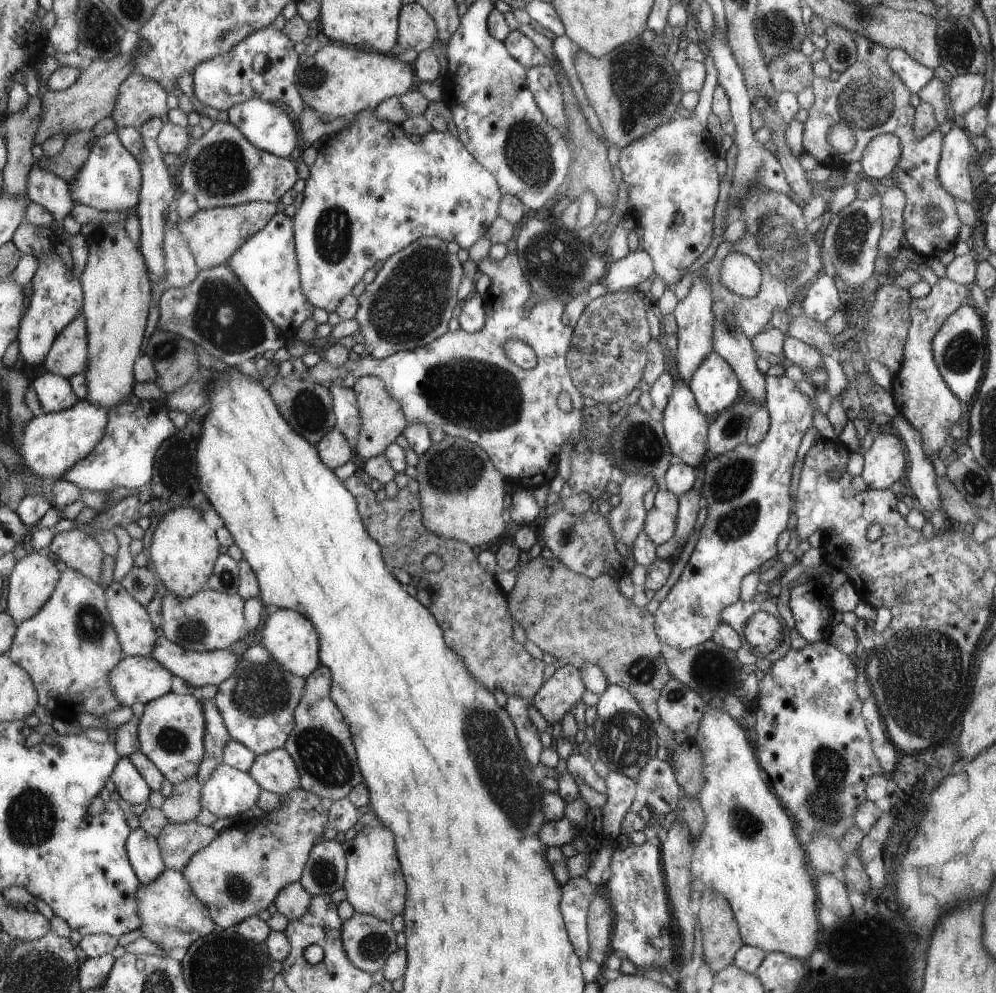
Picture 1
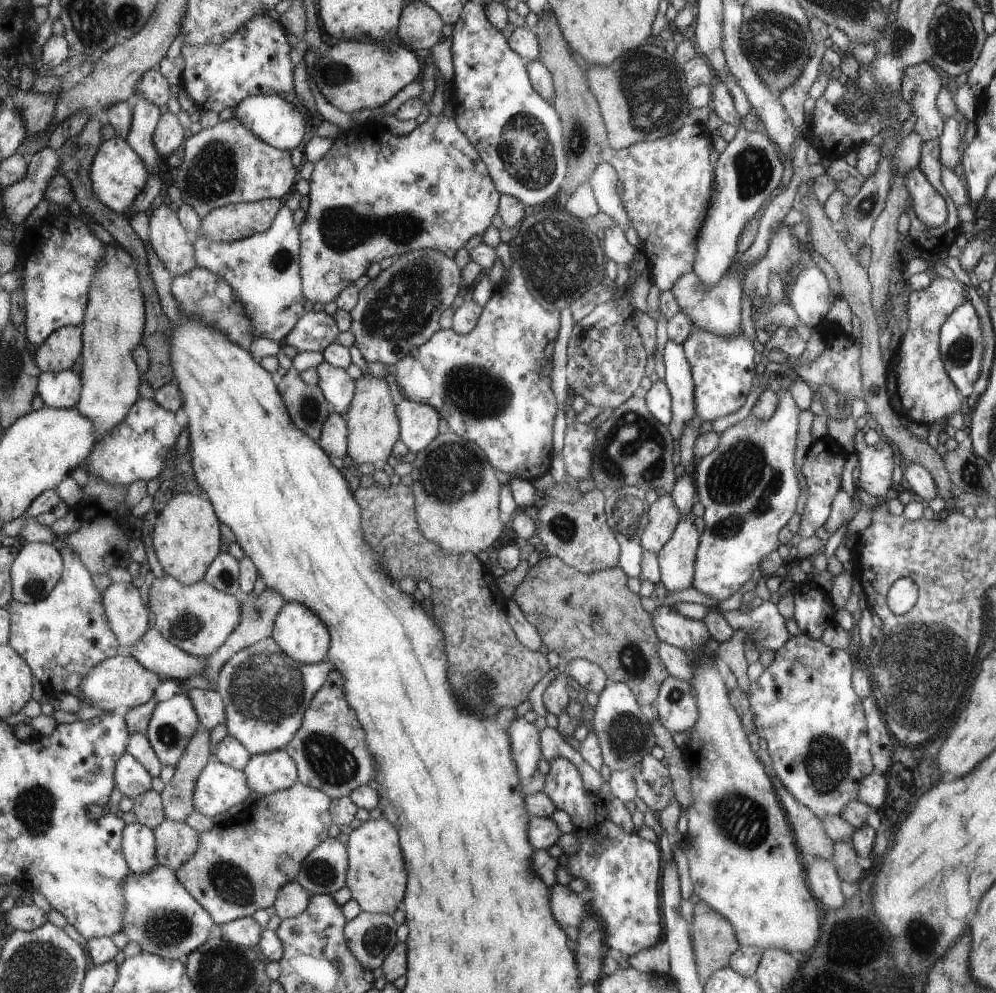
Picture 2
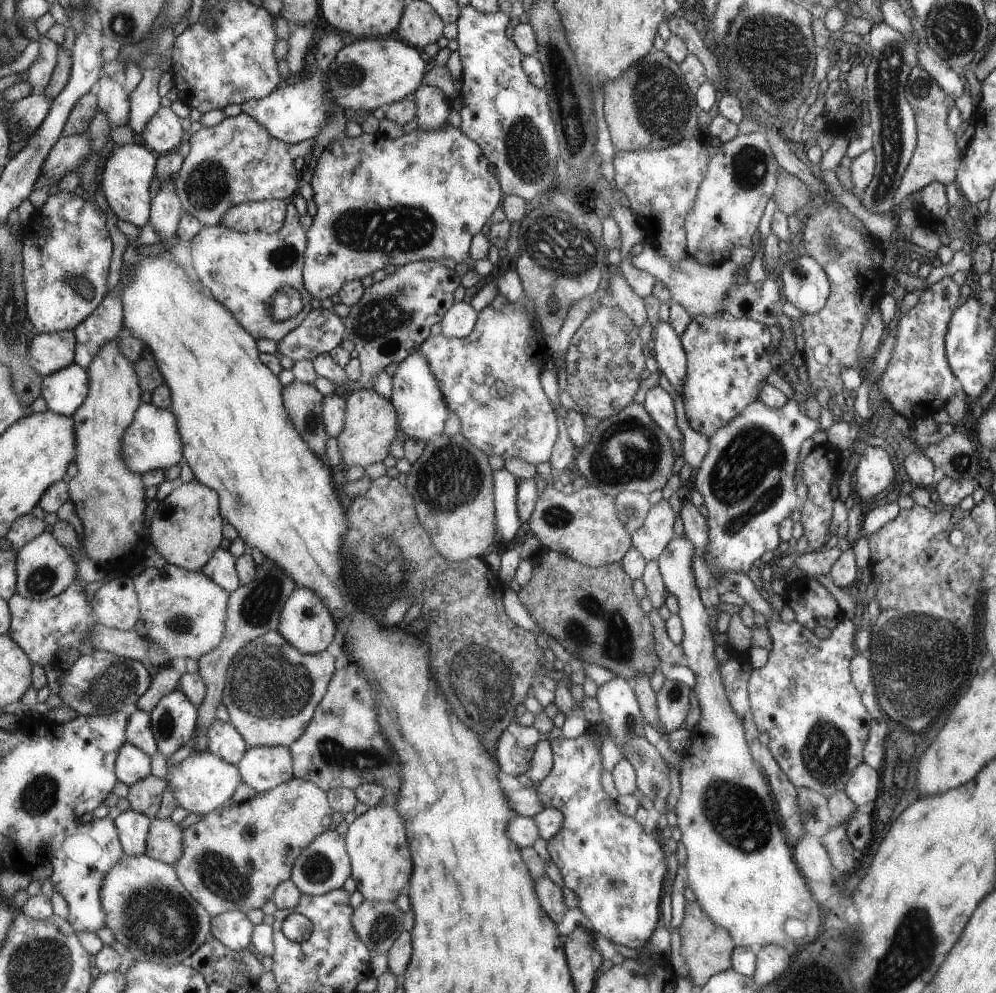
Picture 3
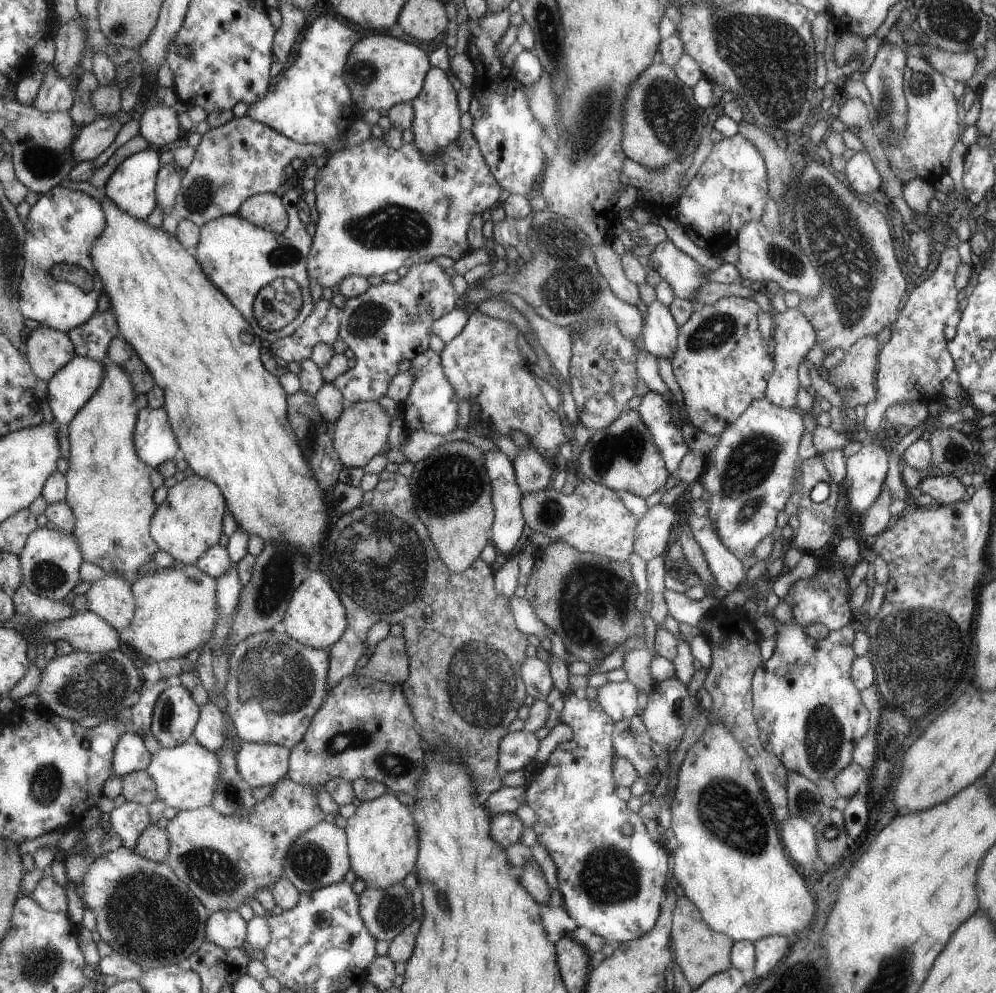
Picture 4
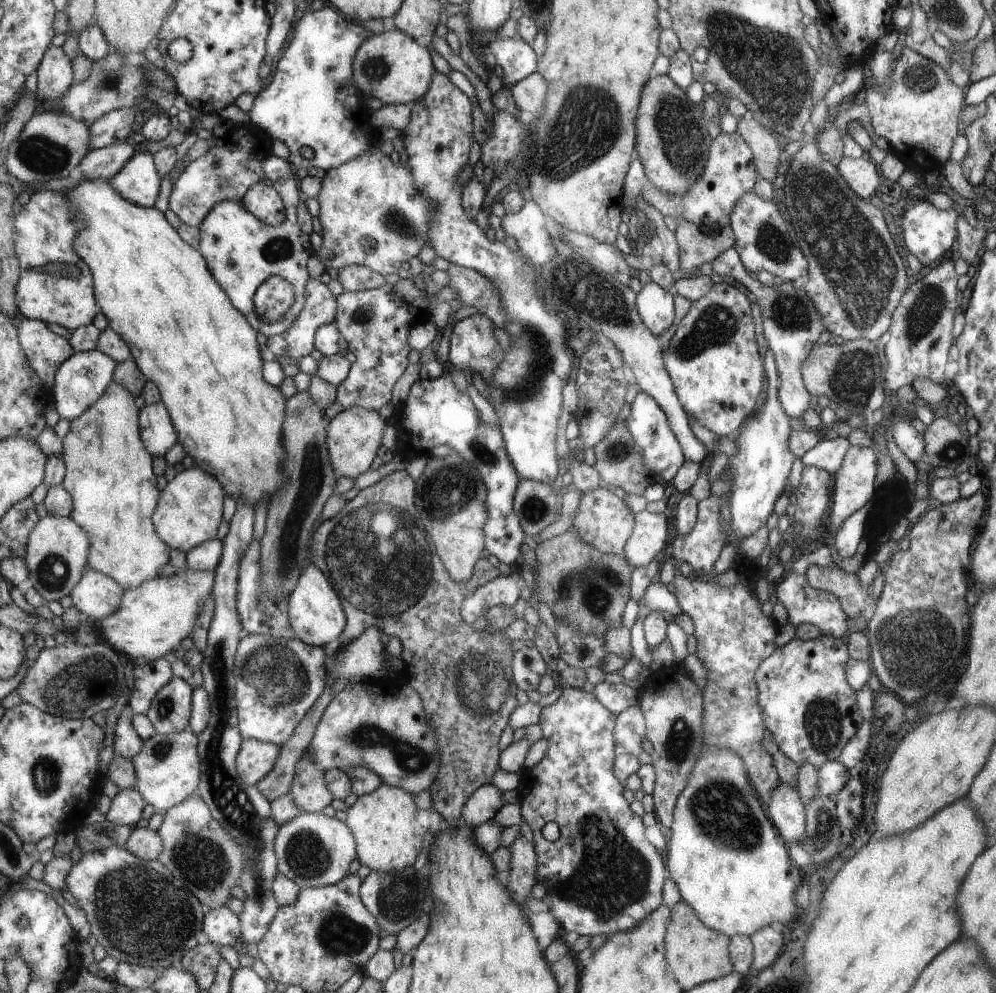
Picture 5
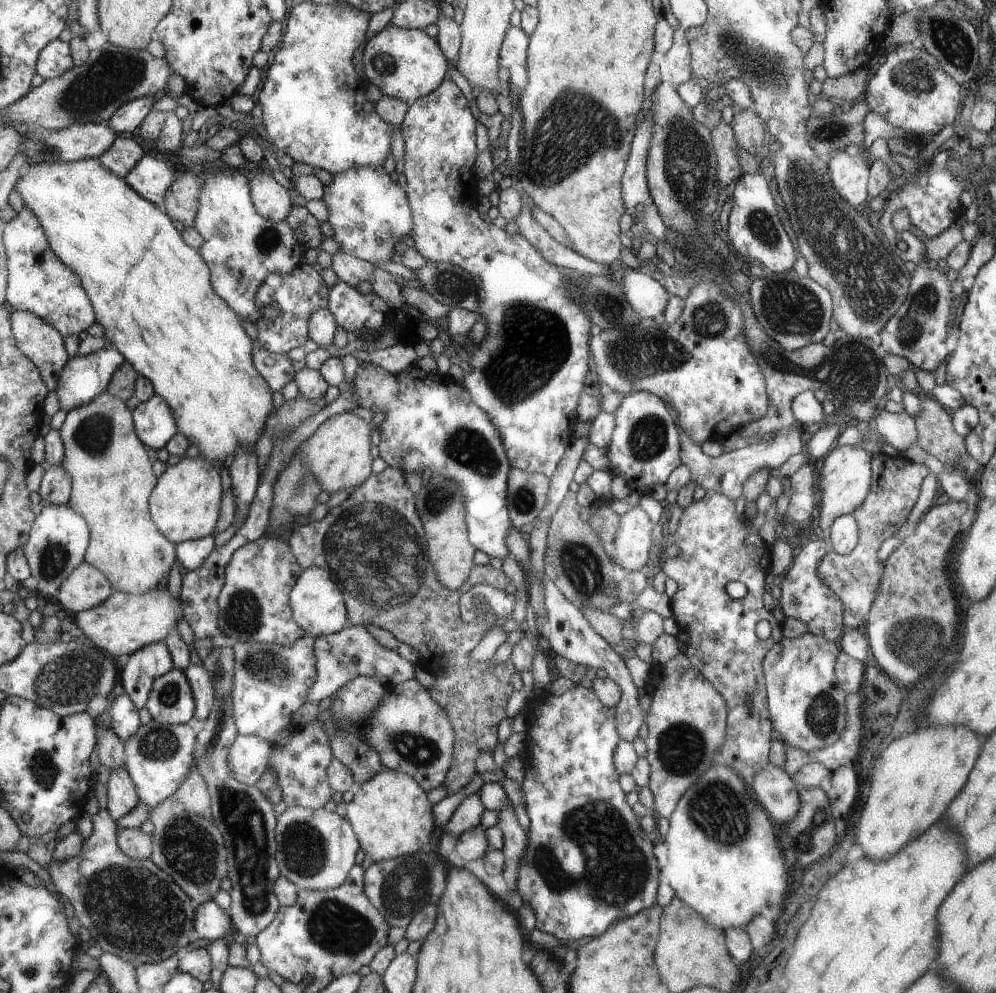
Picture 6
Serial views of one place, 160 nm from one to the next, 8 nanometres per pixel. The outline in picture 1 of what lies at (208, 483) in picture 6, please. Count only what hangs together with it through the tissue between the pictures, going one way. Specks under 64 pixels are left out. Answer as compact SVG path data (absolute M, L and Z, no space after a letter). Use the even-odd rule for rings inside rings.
M179 507L163 519L154 532L150 546L151 566L167 590L180 597L193 597L206 588L214 573L214 566L221 555L218 531L213 530L203 515L193 507Z

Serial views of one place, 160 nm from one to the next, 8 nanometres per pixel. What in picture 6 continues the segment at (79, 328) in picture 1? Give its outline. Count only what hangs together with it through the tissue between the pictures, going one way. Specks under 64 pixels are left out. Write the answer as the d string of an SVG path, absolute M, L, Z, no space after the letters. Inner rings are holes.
M12 310L11 324L19 348L40 368L49 390L56 391L60 374L71 358L64 336L31 311Z

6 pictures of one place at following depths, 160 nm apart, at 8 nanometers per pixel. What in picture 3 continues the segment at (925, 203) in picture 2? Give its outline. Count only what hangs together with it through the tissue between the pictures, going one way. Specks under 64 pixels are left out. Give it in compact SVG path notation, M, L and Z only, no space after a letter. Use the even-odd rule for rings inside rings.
M918 64L908 72L908 81L904 86L904 97L914 112L916 122L916 143L900 178L899 186L895 189L892 201L897 206L905 197L912 192L921 190L933 180L943 186L953 183L955 180L955 168L960 165L959 150L955 146L955 137L947 126L946 118L952 105L946 91L935 82L935 79L923 70Z

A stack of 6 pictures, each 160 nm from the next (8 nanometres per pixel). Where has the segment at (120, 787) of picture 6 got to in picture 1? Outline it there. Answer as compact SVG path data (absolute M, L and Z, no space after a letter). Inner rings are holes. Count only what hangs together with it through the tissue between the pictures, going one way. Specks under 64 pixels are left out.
M143 827L131 831L126 845L130 861L142 883L148 885L167 869L158 838L151 836Z

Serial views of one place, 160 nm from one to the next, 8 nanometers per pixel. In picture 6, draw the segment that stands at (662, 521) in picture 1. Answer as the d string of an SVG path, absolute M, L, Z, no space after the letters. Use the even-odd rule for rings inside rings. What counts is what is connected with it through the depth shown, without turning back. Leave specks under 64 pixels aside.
M639 506L619 517L618 531L613 544L616 564L625 571L643 568L647 560L647 540L651 540L651 528L653 524Z

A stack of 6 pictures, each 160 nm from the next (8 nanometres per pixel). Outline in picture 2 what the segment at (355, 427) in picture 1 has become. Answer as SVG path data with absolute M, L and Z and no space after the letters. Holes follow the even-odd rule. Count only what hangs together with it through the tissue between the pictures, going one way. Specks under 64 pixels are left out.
M323 361L317 370L320 374L318 384L332 404L333 411L347 416L356 391L356 380L353 380L346 369L337 368L329 361Z

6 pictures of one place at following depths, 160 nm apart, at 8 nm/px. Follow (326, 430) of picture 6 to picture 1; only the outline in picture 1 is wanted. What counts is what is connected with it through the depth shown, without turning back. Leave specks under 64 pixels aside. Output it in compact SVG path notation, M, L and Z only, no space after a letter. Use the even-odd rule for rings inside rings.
M373 375L361 377L356 379L353 388L357 393L358 405L363 419L361 432L354 443L355 450L359 455L368 459L385 452L389 444L393 444L401 434L404 434L409 422L402 404L387 390L386 382L382 378Z

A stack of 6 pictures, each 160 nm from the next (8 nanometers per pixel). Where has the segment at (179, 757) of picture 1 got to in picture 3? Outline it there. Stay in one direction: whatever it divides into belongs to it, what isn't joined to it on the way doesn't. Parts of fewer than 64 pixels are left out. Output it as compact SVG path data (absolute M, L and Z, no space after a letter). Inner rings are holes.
M180 689L170 692L153 709L152 727L163 756L175 754L192 739L199 722L198 707Z

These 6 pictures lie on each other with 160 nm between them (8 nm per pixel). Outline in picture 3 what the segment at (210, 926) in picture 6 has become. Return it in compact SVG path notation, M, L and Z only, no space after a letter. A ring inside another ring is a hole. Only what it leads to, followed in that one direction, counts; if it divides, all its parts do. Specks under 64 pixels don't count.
M240 910L221 913L212 917L212 935L231 950L240 951L251 946L256 924L249 920L247 913Z

